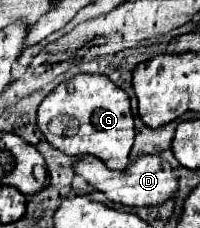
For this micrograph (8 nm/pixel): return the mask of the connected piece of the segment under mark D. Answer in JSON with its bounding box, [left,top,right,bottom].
[74,156,178,206]

